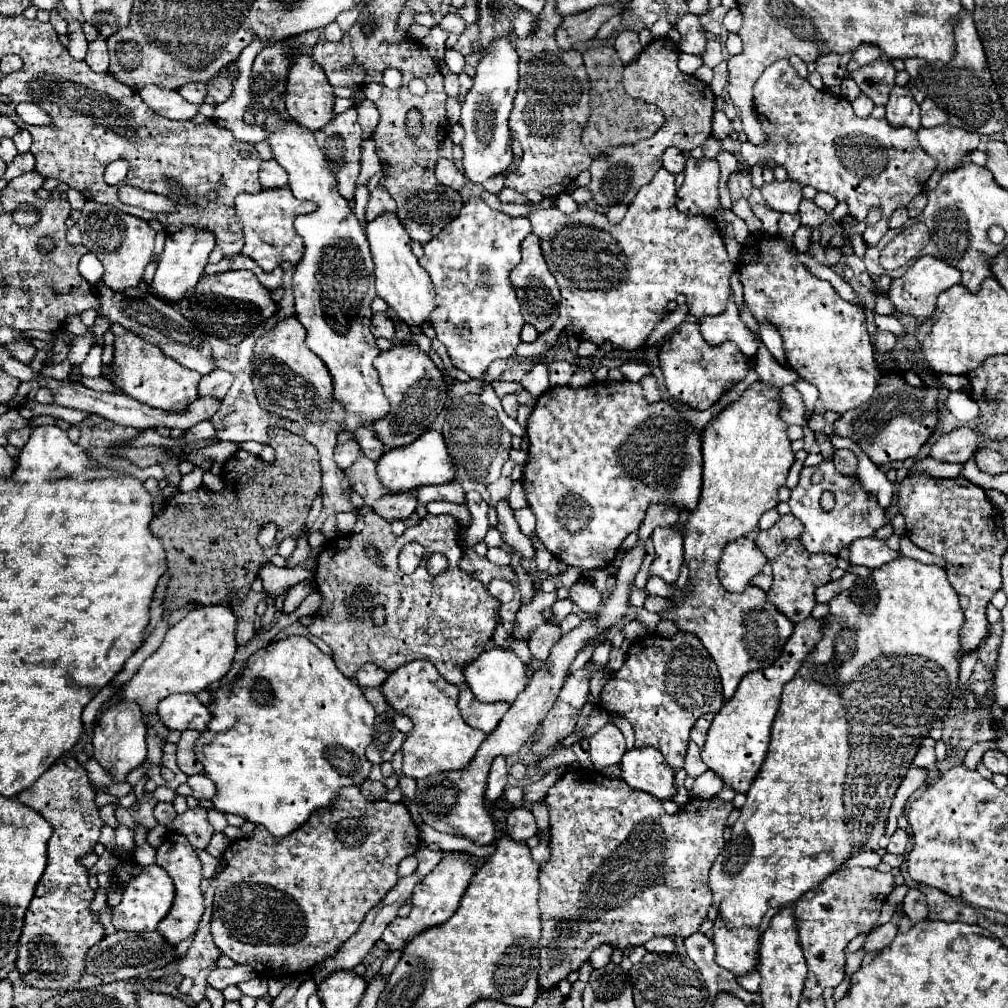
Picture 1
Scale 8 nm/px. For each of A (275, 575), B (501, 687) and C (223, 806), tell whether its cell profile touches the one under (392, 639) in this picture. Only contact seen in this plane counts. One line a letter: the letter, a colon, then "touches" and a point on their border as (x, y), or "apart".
A: touches (314, 568)
B: touches (468, 665)
C: touches (340, 669)

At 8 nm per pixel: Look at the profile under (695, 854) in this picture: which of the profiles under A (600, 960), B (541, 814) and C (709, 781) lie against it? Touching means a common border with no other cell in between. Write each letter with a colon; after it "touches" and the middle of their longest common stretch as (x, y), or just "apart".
A: touches (599, 945)
B: touches (548, 814)
C: touches (704, 798)

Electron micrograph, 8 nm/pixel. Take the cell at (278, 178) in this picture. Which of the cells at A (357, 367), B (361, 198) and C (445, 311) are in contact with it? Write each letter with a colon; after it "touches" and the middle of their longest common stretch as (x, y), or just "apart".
A: touches (284, 169)
B: apart
C: apart

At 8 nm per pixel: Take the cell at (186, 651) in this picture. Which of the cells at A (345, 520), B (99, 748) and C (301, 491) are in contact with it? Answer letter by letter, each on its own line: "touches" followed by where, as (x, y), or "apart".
A: apart
B: touches (140, 711)
C: touches (213, 604)

